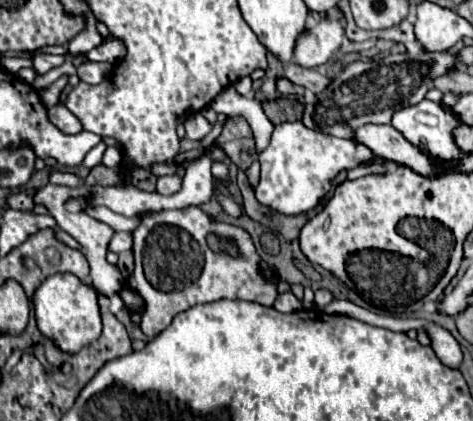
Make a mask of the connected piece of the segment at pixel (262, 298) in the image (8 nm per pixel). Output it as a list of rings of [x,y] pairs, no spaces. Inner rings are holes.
[[[199,206],[151,212],[149,216],[141,218],[139,226],[131,232],[135,254],[135,272],[131,280],[133,288],[145,302],[145,314],[141,320],[141,330],[145,336],[155,338],[179,312],[185,312],[195,304],[229,298],[273,306],[277,298],[277,286],[259,274],[255,246],[249,234],[237,232],[241,236],[239,238],[235,232],[235,228],[219,228],[213,224]],[[207,232],[219,232],[221,238],[227,238],[227,242],[237,246],[239,256],[235,258],[229,254],[215,254],[209,250]],[[233,238],[237,238],[237,242]]]

